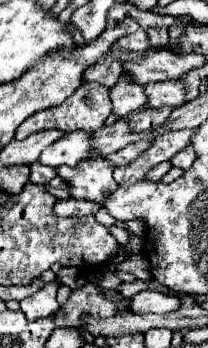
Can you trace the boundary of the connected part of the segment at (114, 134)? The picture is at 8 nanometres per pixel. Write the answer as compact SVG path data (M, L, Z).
M118 118L112 126L102 126L100 130L96 130L92 134L92 138L94 138L94 142L92 142L94 148L98 148L96 154L106 158L108 154L122 150L122 146L126 146L126 144L130 144L142 136L130 134L130 130L126 130L126 120Z

